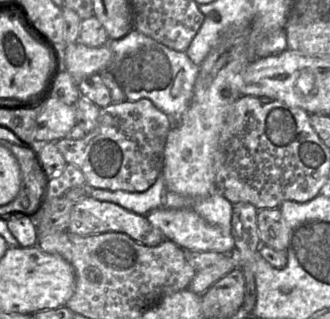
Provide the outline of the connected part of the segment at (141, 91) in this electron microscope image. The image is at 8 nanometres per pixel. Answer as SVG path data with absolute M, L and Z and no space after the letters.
M132 29L121 39L108 39L108 45L112 59L107 70L124 92L126 101L148 99L170 118L182 115L191 100L188 99L188 91L178 88L178 81L181 69L184 67L189 71L189 67L194 64L185 52L170 49L136 29Z

